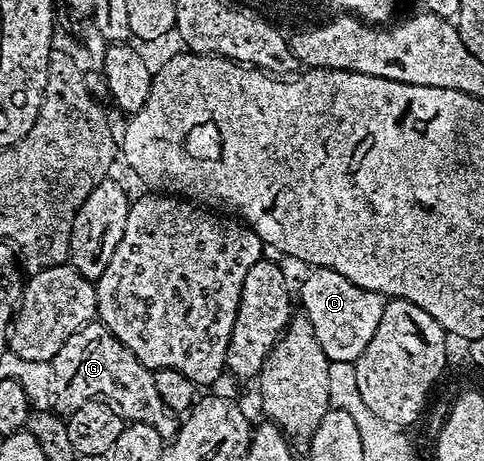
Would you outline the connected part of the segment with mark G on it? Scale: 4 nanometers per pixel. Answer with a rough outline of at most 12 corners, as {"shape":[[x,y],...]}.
{"shape":[[99,320],[52,360],[54,409],[104,398],[172,440],[154,371]]}

